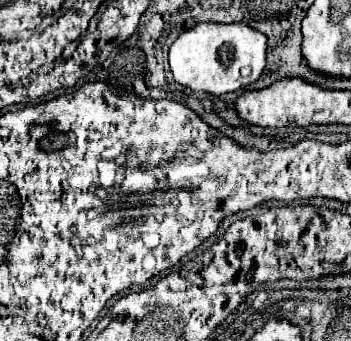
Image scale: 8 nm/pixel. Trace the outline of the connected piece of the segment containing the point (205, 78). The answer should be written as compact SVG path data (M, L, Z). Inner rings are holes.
M198 24L190 30L184 30L178 40L170 46L170 70L172 76L178 84L192 88L192 90L200 90L200 92L208 92L214 96L222 96L228 92L236 92L240 88L246 88L248 84L254 84L266 64L266 36L254 28L250 28L248 24Z

